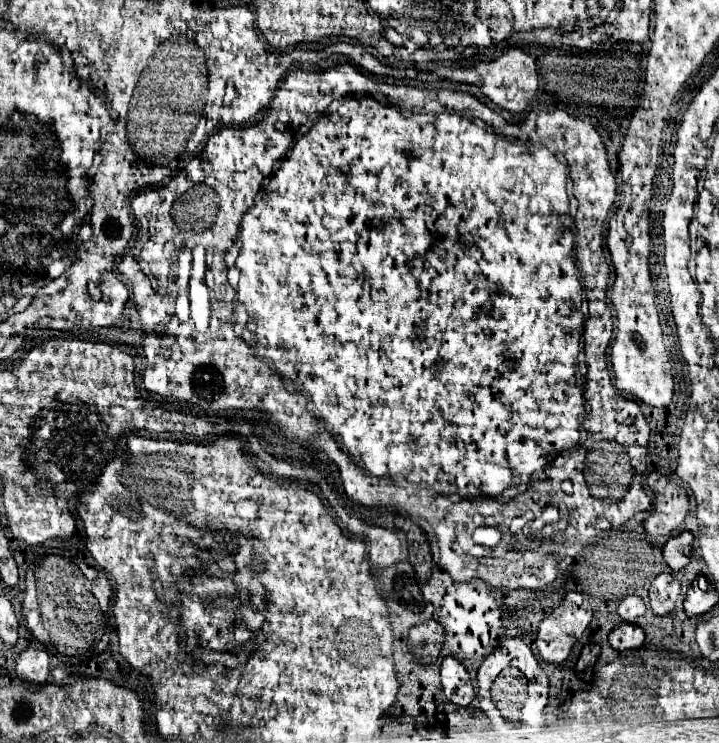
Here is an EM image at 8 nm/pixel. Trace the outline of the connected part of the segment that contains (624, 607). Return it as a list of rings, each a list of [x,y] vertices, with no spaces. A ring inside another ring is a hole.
[[[626,596],[618,606],[618,614],[626,622],[634,622],[636,618],[640,618],[644,614],[644,610],[646,610],[646,604],[638,596]]]

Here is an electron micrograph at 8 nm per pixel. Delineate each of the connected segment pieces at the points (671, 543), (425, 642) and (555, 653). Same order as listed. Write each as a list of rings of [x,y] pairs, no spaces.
[[[684,532],[676,538],[670,538],[664,546],[664,560],[672,570],[682,570],[690,562],[690,550],[692,550],[692,534]]]
[[[428,620],[424,624],[410,628],[408,648],[416,656],[416,660],[424,664],[436,662],[442,644],[444,644],[444,628],[440,626],[440,622]]]
[[[566,594],[560,606],[540,622],[538,636],[534,640],[540,658],[552,664],[564,662],[576,640],[588,628],[592,614],[594,612],[584,594]]]

